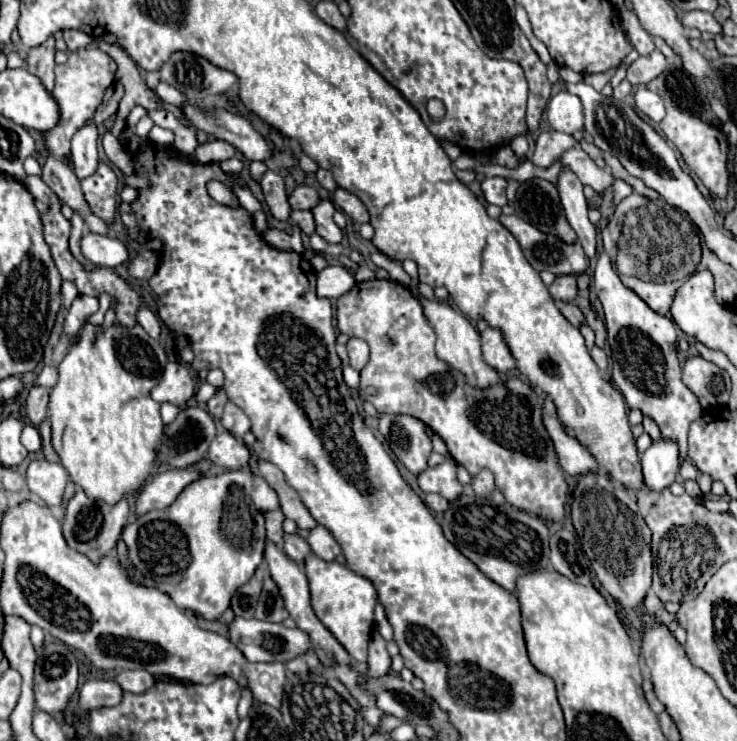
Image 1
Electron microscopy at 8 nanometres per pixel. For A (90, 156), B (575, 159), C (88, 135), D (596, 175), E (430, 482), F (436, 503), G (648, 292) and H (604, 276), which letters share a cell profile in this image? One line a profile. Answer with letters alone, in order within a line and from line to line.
A C
B D
E
F
G
H

